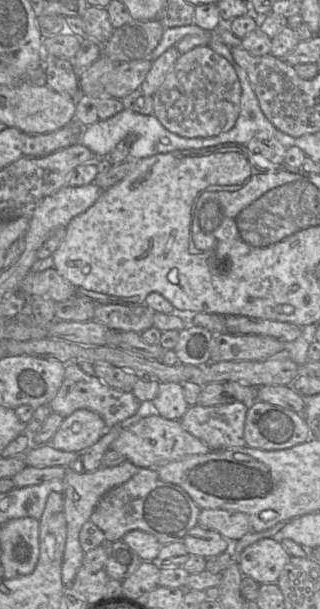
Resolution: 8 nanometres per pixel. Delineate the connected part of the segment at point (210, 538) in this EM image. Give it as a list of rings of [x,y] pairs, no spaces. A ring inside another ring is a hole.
[[[197,525],[190,529],[184,539],[188,552],[205,558],[216,556],[230,550],[232,544],[219,532]]]

